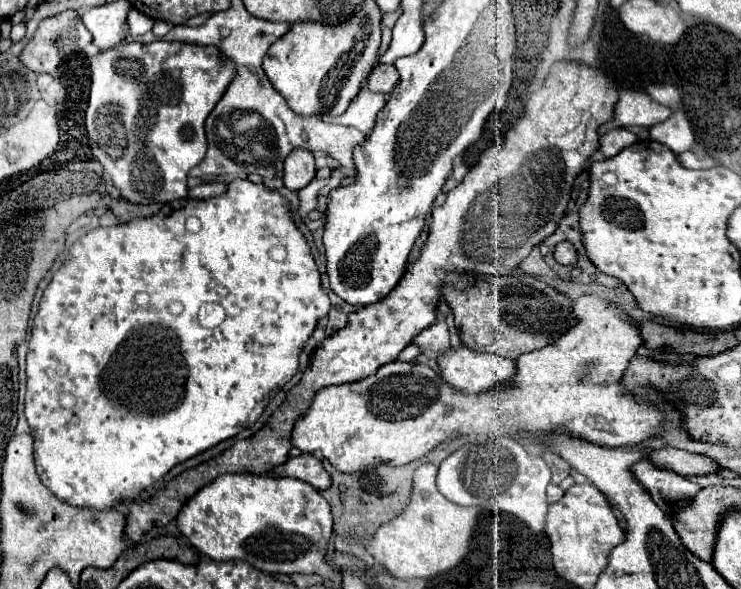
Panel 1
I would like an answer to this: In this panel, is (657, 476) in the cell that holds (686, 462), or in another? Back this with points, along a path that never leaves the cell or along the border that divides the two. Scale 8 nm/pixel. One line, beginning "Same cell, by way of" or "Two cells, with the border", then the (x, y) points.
Two cells, with the border (648, 457), (649, 460), (653, 461), (658, 467), (664, 467), (664, 469), (675, 471), (676, 473), (683, 475), (684, 477), (690, 478)

